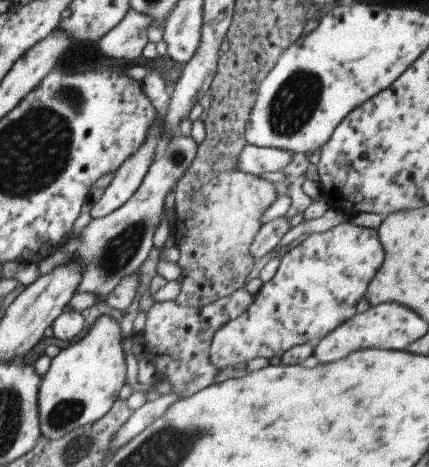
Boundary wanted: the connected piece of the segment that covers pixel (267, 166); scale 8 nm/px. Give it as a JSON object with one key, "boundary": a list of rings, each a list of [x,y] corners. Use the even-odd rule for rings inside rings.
{"boundary":[[[247,144],[239,154],[239,161],[233,170],[260,176],[263,173],[282,172],[292,160],[290,151]]]}

